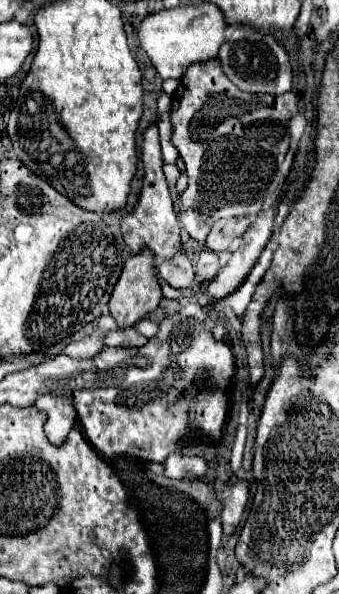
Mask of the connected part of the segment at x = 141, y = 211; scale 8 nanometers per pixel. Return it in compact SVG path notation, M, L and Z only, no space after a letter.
M149 125L143 131L141 159L143 159L143 167L145 167L143 189L141 189L139 201L133 207L133 211L125 213L121 217L121 233L123 233L123 239L131 247L133 253L137 253L141 247L149 247L157 257L169 259L175 253L175 247L181 243L181 239L179 239L179 221L177 221L177 215L173 209L173 199L171 199L169 185L167 185L163 169L161 169L163 161L161 161L157 125Z

